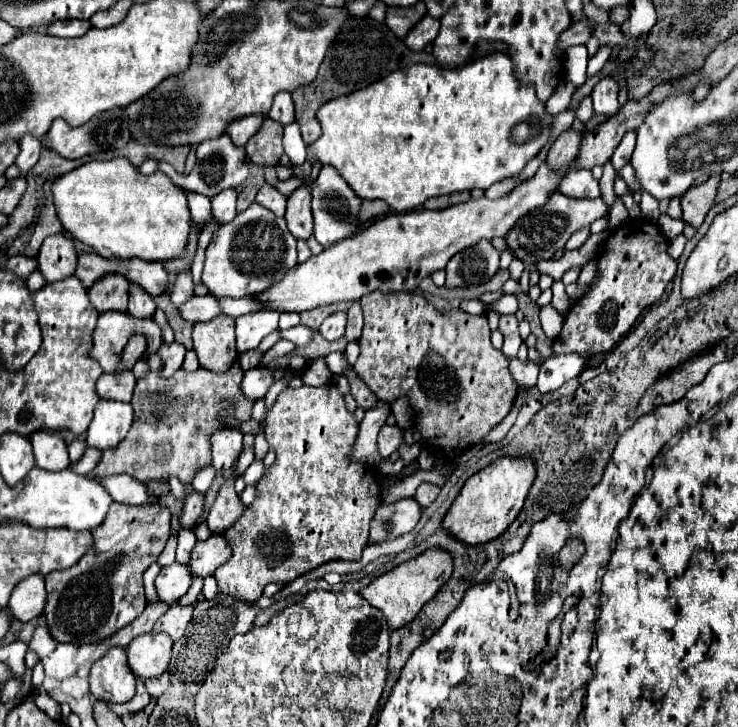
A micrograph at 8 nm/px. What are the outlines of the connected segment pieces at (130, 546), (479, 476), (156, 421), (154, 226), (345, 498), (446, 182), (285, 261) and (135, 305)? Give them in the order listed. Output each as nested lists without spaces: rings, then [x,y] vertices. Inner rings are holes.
[[[112,502],[104,524],[92,532],[94,548],[72,568],[46,576],[48,602],[44,614],[56,640],[74,644],[100,642],[142,614],[146,606],[142,574],[164,552],[170,520],[170,510],[160,504],[128,506]]]
[[[520,456],[496,458],[492,464],[488,464],[486,468],[482,468],[480,472],[476,472],[474,476],[470,476],[466,480],[462,492],[458,494],[458,498],[454,500],[452,508],[448,510],[448,514],[444,518],[444,528],[466,544],[484,544],[484,542],[498,538],[520,514],[520,508],[524,506],[524,500],[532,488],[532,480],[536,480],[536,464],[532,464],[532,460],[528,460],[528,456],[524,460],[520,460]]]
[[[234,360],[232,368],[222,374],[206,368],[198,368],[196,372],[178,370],[174,376],[164,380],[156,372],[148,372],[136,382],[132,400],[134,422],[128,436],[116,448],[102,452],[102,458],[92,474],[96,478],[128,474],[140,482],[166,482],[170,476],[176,476],[182,484],[192,484],[198,468],[212,464],[212,434],[228,428],[222,422],[224,412],[238,422],[248,422],[252,418],[254,400],[248,400],[244,392],[240,392],[242,376],[244,370],[240,368],[238,360]],[[222,402],[228,402],[230,408],[224,410]]]
[[[112,158],[106,162],[94,160],[56,178],[52,192],[56,212],[66,232],[70,232],[80,242],[92,246],[104,258],[130,260],[130,256],[136,256],[140,260],[166,262],[170,258],[180,258],[186,252],[188,234],[192,228],[188,194],[180,186],[174,186],[174,182],[160,170],[150,176],[142,176],[138,168],[128,164],[128,160],[124,158]]]
[[[332,382],[318,388],[286,388],[278,394],[264,420],[264,436],[276,452],[276,462],[258,480],[256,500],[226,532],[232,546],[232,558],[214,574],[220,592],[238,600],[256,602],[268,584],[290,584],[298,576],[332,560],[360,560],[362,550],[368,544],[372,514],[380,504],[380,486],[376,484],[376,472],[372,468],[348,460],[348,450],[356,432],[358,424],[346,410],[344,398]]]
[[[490,52],[458,70],[444,70],[444,68],[436,68],[436,66],[428,66],[428,64],[414,64],[414,66],[396,70],[396,72],[388,74],[386,78],[382,78],[362,90],[356,90],[348,96],[340,96],[340,98],[326,102],[316,112],[316,118],[322,124],[322,136],[310,146],[310,150],[316,154],[320,164],[336,166],[340,176],[350,184],[350,188],[360,198],[382,198],[396,212],[410,212],[410,210],[422,208],[422,204],[432,196],[446,196],[456,190],[472,190],[472,188],[486,190],[494,182],[518,176],[524,170],[524,166],[550,142],[550,130],[552,130],[552,122],[554,122],[554,116],[546,112],[546,104],[540,104],[540,100],[536,100],[536,90],[532,88],[532,84],[520,84],[520,80],[516,80],[514,62],[502,52]],[[522,122],[528,126],[528,136],[522,140],[516,140],[514,130]]]
[[[252,202],[230,224],[222,224],[214,232],[206,248],[202,282],[218,298],[244,298],[270,288],[276,280],[280,280],[280,276],[284,276],[284,272],[288,272],[288,268],[294,268],[296,264],[296,238],[288,232],[286,220],[278,218],[262,204]]]
[[[128,280],[128,286],[130,286],[128,312],[132,312],[132,316],[136,316],[136,318],[150,318],[156,310],[156,304],[154,304],[152,296],[148,296],[144,292],[144,288],[140,288],[136,284],[130,284],[130,280]]]

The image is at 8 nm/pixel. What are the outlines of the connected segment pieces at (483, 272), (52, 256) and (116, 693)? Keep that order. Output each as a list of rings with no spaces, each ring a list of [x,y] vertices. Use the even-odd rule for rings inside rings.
[[[482,240],[472,248],[458,252],[450,258],[446,266],[446,286],[462,288],[462,286],[480,286],[488,282],[500,270],[500,254],[488,242]]]
[[[48,236],[38,254],[38,270],[52,284],[64,280],[76,270],[76,250],[68,236]]]
[[[108,648],[90,670],[90,694],[104,702],[128,702],[136,690],[136,676],[128,668],[126,648]]]

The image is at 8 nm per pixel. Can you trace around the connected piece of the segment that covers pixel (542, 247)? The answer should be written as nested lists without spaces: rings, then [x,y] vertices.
[[[556,192],[548,204],[532,210],[524,218],[520,218],[516,222],[516,226],[510,230],[510,234],[506,236],[506,242],[514,250],[516,258],[520,258],[526,264],[532,264],[536,260],[550,260],[560,248],[564,248],[566,240],[576,230],[590,226],[594,220],[602,218],[604,214],[606,214],[606,204],[602,198],[576,200],[576,198],[568,198],[568,196],[562,196],[560,192]]]

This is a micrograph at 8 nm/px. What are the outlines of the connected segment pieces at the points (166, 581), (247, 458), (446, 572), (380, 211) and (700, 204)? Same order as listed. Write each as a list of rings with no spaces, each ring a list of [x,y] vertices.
[[[170,564],[170,566],[164,566],[162,572],[158,574],[156,578],[156,590],[158,590],[158,596],[162,602],[178,602],[180,596],[184,596],[192,584],[194,576],[188,568],[188,564]]]
[[[244,446],[242,454],[240,454],[240,458],[238,458],[238,464],[236,464],[236,468],[234,468],[234,478],[238,478],[252,462],[254,462],[254,448],[246,448],[246,446]]]
[[[428,548],[418,558],[412,558],[394,570],[386,572],[384,576],[376,578],[370,586],[366,586],[360,594],[366,598],[374,608],[386,614],[386,620],[392,630],[412,622],[412,618],[420,612],[420,608],[434,598],[434,594],[450,580],[452,576],[452,554],[440,548]]]
[[[362,200],[358,220],[368,222],[372,220],[372,216],[384,216],[384,214],[390,214],[390,208],[382,200]]]
[[[720,174],[710,176],[704,184],[688,188],[688,192],[682,196],[682,212],[684,212],[684,222],[692,224],[694,228],[700,228],[704,222],[708,210],[714,204],[714,198],[718,194],[718,184],[720,184]]]

